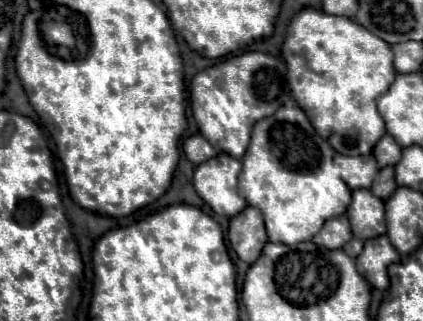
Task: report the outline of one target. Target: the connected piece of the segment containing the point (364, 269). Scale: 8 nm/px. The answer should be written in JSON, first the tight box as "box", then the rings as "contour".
{"box":[356,235,400,289],"contour":[[[386,235],[364,241],[364,251],[356,257],[358,271],[376,289],[388,289],[388,265],[400,259]]]}

